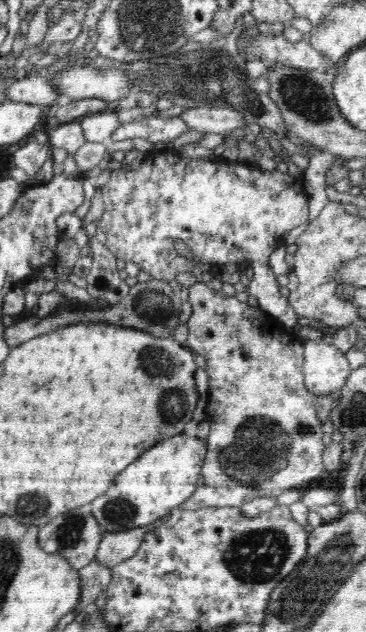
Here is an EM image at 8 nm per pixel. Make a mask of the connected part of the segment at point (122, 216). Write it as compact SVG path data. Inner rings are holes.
M154 151L150 153L150 157L146 158L142 163L140 169L131 171L118 170L113 171L110 179L102 188L102 199L105 205L104 212L97 224L95 236L102 242L108 251L111 251L116 258L123 259L125 262L133 261L136 265L141 267L142 271L149 273L152 277L165 282L175 279L178 273L191 273L192 269L200 263L206 263L206 265L214 264L224 266L226 263L244 263L244 265L251 266L254 270L253 279L251 280L251 287L248 289L249 295L255 297L258 301L258 306L261 310L268 312L271 316L277 318L288 330L293 331L294 325L298 324L299 315L294 311L294 308L289 304L289 300L282 296L280 293L279 283L276 281L276 274L272 272L268 267L268 260L270 254L274 249L279 247L283 243L284 233L286 231L292 231L294 227L302 225L302 223L309 222L309 203L307 193L303 190L303 178L304 174L300 174L296 177L289 176L288 173L281 173L276 169L268 171L262 171L257 167L250 167L246 164L234 162L217 163L209 159L200 159L185 157L177 155L172 157L169 153L163 153L160 151ZM176 241L182 241L184 245L190 247L192 252L192 258L188 259L184 255L180 255L176 250Z

